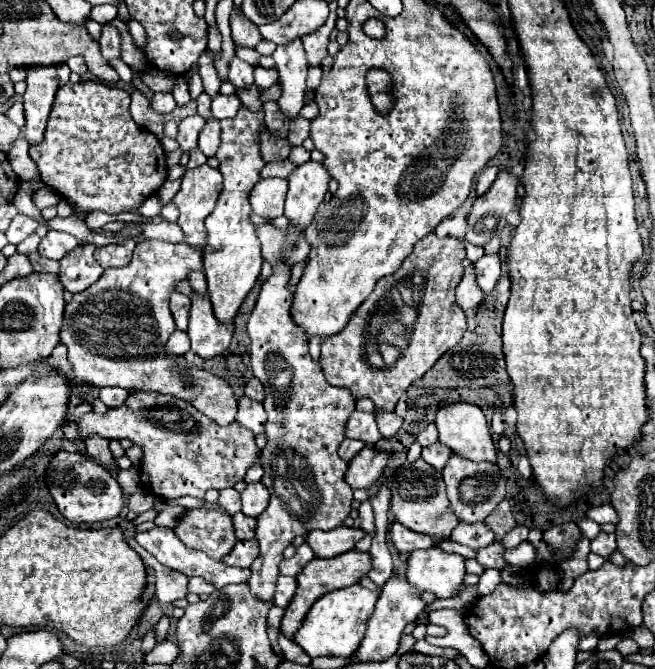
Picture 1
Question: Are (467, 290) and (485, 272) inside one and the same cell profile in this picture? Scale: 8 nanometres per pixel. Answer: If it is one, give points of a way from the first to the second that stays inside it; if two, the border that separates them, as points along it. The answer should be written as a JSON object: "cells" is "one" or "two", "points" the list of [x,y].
{"cells":"two","points":[[473,265],[475,269],[476,283],[478,284],[478,287],[482,290],[483,296],[485,298]]}

